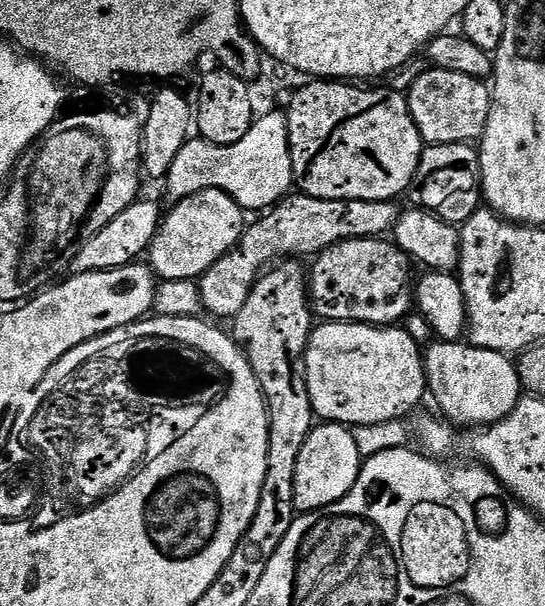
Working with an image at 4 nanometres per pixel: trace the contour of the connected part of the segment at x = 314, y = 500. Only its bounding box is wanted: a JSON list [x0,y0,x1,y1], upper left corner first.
[294,423,362,514]

